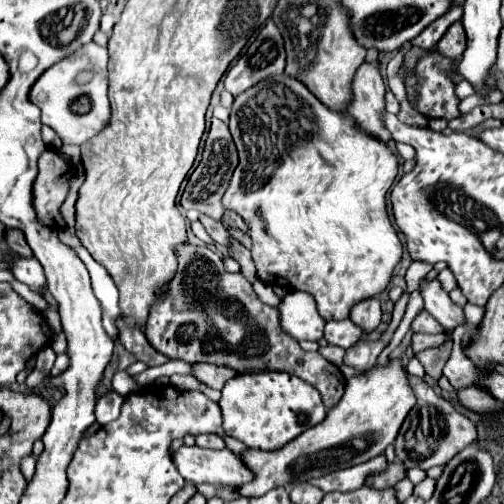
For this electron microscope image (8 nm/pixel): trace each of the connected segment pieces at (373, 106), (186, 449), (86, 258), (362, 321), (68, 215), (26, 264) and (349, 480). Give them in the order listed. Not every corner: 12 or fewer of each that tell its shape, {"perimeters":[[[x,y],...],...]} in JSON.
{"perimeters":[[[363,64],[353,78],[347,112],[359,130],[389,144],[383,124],[385,82],[379,64]],[[181,446],[173,462],[193,484],[241,486],[253,472],[229,448]],[[83,246],[75,254],[91,274],[93,292],[103,304],[103,328],[117,340],[117,286]],[[377,298],[353,306],[349,318],[373,332],[381,322]],[[69,194],[61,206],[61,216],[69,228],[75,226],[77,194]],[[35,258],[11,260],[13,274],[43,298],[47,278]],[[385,456],[357,464],[315,480],[323,492],[351,492],[363,486],[365,476],[387,466]]]}

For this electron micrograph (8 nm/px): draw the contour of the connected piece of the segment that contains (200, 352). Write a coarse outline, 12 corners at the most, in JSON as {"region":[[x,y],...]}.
{"region":[[207,246],[177,250],[145,336],[171,360],[287,372],[325,408],[345,376],[279,328]]}

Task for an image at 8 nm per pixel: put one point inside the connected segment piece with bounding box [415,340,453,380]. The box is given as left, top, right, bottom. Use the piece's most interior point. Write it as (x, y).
(432, 360)

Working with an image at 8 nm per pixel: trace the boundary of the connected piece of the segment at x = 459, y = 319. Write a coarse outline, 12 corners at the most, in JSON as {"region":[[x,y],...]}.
{"region":[[421,280],[425,310],[453,332],[465,322],[437,280]]}

